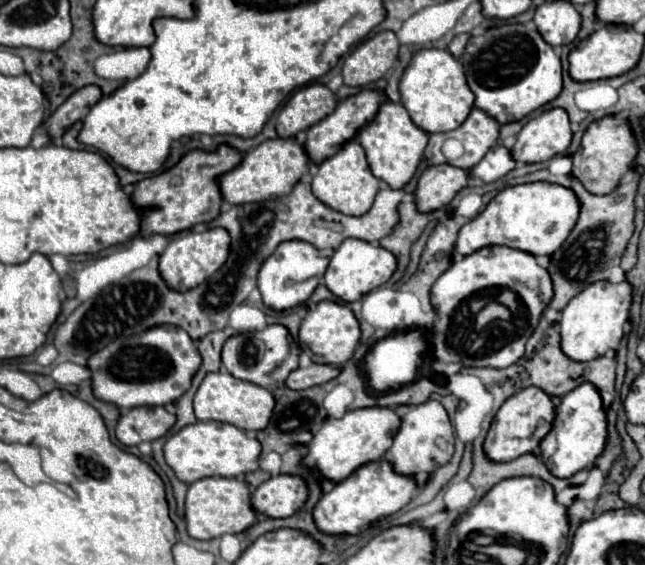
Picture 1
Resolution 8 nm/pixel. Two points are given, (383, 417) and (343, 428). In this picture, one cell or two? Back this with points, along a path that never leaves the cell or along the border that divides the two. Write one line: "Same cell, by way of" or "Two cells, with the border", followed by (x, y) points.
Same cell, by way of (347, 423)

